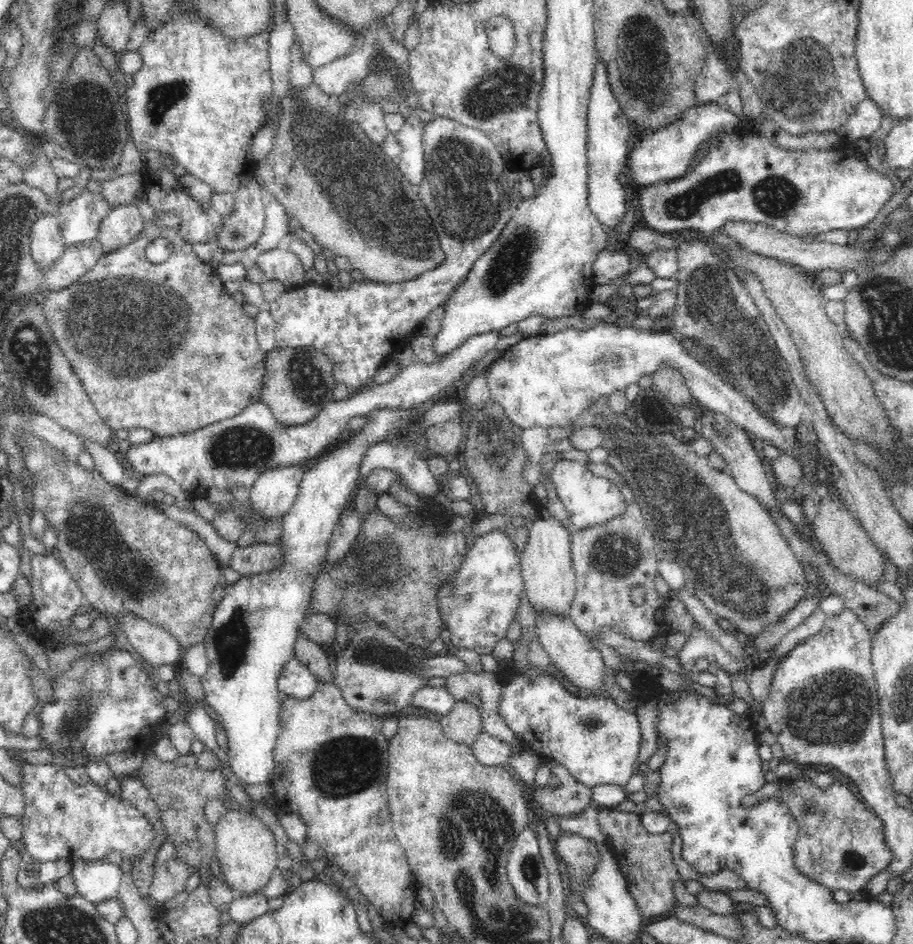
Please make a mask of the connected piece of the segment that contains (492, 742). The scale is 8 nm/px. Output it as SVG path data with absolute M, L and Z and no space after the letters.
M480 732L469 747L476 760L484 766L508 766L508 758L514 756L512 745L494 738L487 732Z

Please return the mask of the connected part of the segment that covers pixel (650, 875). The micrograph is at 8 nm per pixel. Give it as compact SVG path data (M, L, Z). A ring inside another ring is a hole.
M606 807L598 808L596 822L618 859L630 894L638 904L638 909L646 923L653 919L660 919L661 916L672 916L671 913L675 908L672 882L681 880L686 888L695 895L704 892L704 885L700 882L686 880L678 873L678 867L674 864L672 851L670 851L672 833L669 831L662 834L650 834L643 827L638 811L622 813Z

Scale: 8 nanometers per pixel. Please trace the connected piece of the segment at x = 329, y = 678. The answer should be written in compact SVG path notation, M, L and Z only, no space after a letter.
M298 628L298 636L294 644L294 656L304 663L319 679L319 682L334 682L334 673L330 670L330 656L320 647L316 641L306 638Z

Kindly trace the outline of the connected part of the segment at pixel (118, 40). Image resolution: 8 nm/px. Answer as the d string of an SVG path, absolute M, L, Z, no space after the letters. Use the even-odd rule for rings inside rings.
M108 1L97 21L101 41L114 52L124 52L133 24L127 2Z

